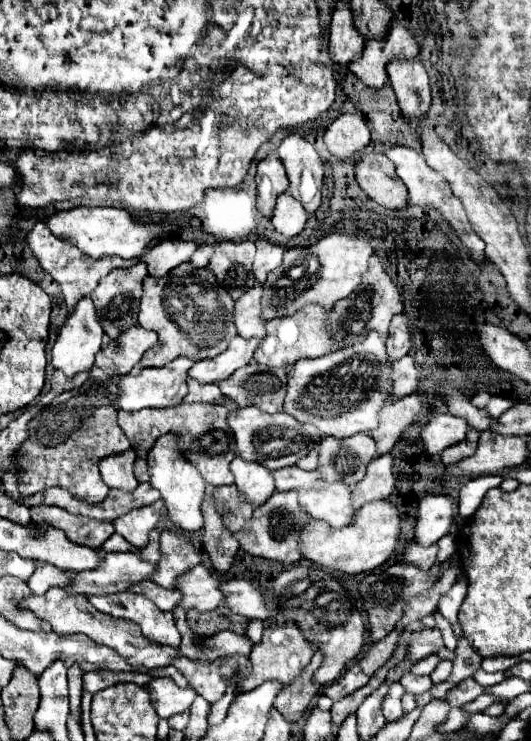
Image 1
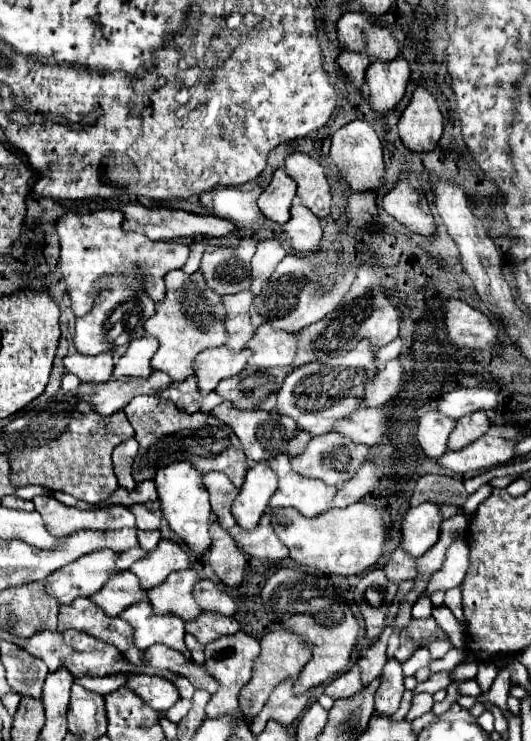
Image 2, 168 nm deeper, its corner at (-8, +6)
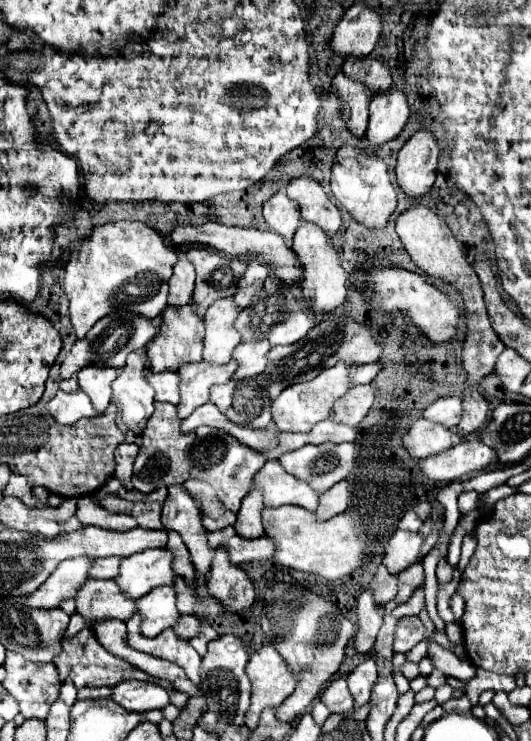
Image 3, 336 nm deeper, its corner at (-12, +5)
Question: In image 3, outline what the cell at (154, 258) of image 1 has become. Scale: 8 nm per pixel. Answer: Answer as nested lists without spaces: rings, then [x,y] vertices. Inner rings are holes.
[[[114,222],[96,226],[90,240],[82,242],[78,258],[70,258],[64,274],[64,292],[70,302],[70,322],[78,338],[112,312],[134,312],[142,318],[156,318],[168,296],[168,280],[176,252],[162,242],[162,236],[142,222]]]

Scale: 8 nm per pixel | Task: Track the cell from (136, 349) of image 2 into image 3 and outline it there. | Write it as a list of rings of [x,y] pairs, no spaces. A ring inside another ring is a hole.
[[[132,352],[126,366],[120,370],[118,378],[112,384],[116,426],[120,426],[120,430],[134,432],[138,438],[154,412],[154,390],[144,378],[146,372],[148,370],[144,370],[142,354]]]

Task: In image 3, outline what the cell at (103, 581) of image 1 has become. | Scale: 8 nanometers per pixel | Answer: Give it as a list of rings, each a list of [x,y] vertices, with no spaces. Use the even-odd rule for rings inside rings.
[[[70,558],[58,564],[50,578],[30,596],[24,604],[30,608],[56,608],[64,598],[74,598],[80,586],[88,580],[88,570],[92,566],[90,558]]]

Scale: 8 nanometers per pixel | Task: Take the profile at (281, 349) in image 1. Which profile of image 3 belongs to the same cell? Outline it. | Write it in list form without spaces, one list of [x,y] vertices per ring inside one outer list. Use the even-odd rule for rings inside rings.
[[[256,340],[256,342],[242,342],[242,344],[238,344],[234,354],[232,354],[232,358],[238,362],[238,368],[232,374],[232,380],[252,378],[252,376],[264,372],[266,354],[268,352],[270,352],[268,340]]]

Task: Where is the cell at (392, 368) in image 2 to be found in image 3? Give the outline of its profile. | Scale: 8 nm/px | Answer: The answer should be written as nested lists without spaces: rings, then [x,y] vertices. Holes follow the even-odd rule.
[[[370,384],[350,388],[332,408],[334,422],[356,426],[372,408],[372,400],[374,400],[374,390]]]

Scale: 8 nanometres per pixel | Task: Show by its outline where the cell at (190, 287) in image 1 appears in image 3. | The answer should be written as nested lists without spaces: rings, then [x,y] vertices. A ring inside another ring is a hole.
[[[188,304],[180,310],[166,308],[160,334],[146,346],[150,370],[152,372],[176,372],[180,368],[180,364],[200,362],[202,360],[202,342],[204,342],[204,324],[196,316],[192,304]]]

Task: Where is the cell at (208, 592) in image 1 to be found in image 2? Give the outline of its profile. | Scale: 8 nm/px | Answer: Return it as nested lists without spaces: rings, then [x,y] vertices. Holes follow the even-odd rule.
[[[196,569],[170,573],[164,585],[152,587],[150,603],[156,613],[176,613],[184,621],[194,621],[202,611],[194,599],[194,585],[200,581]]]

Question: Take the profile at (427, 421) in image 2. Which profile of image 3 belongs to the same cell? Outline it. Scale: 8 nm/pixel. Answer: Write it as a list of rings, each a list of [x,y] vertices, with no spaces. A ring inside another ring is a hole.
[[[418,418],[414,424],[410,424],[408,432],[402,436],[402,442],[412,458],[426,458],[452,446],[452,430]]]

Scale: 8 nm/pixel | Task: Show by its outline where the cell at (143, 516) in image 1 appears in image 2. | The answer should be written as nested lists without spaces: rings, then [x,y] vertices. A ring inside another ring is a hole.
[[[140,503],[140,505],[132,505],[130,511],[136,517],[136,525],[142,531],[154,531],[160,529],[160,521],[162,521],[162,513],[160,513],[160,505],[156,503]]]

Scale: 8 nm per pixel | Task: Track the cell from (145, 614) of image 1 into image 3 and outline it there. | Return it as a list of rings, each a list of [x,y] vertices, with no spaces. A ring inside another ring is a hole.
[[[134,614],[126,624],[128,624],[128,644],[132,648],[178,664],[180,668],[184,668],[188,680],[198,686],[198,682],[200,682],[198,672],[200,672],[202,658],[186,640],[180,640],[174,634],[174,630],[166,630],[164,634],[158,634],[152,640],[144,638],[140,634],[140,616],[138,614]]]

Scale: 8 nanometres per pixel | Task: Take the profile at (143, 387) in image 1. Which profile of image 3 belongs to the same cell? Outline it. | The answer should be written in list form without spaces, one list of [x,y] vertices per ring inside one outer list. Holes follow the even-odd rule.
[[[58,392],[46,404],[46,408],[48,408],[48,414],[62,426],[70,426],[70,424],[78,422],[80,418],[96,416],[94,406],[90,404],[90,398],[84,392],[76,392],[76,394]]]

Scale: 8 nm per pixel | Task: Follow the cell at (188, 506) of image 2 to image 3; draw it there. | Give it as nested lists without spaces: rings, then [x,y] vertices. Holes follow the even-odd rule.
[[[172,486],[162,504],[162,524],[166,530],[176,530],[190,550],[192,564],[200,574],[208,574],[214,550],[208,546],[206,530],[200,520],[200,508],[182,486]]]

